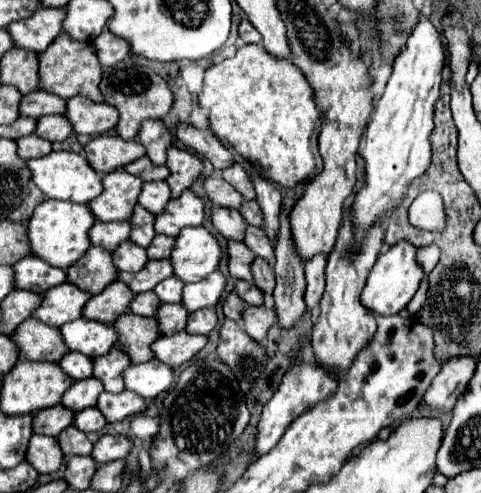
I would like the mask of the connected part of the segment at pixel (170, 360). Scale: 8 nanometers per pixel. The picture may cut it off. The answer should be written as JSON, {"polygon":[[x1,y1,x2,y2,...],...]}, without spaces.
{"polygon":[[180,331,180,333,168,335,168,337,162,335,152,345,152,351,156,353,156,359,160,359,172,367,180,367,182,363,196,357,198,351,206,345,206,341,208,341,206,335,192,335,192,333]]}

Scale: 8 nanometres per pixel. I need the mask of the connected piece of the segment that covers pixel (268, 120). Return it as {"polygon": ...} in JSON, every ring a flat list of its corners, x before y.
{"polygon":[[244,45,234,57,206,69,198,103,210,111,210,129,228,141,246,161,258,163,266,177,284,187,310,181,322,169,310,139,322,125,322,113,314,103,314,89,302,71,290,61,274,57,264,45]]}

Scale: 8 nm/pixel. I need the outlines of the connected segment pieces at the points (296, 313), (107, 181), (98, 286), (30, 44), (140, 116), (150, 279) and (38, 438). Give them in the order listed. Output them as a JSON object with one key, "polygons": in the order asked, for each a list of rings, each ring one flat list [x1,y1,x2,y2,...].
{"polygons":[[[280,213,280,235,276,237,276,289,274,301,278,311,278,323,282,327,292,327,306,311,304,303,304,259,292,249,292,231,288,225,288,215]],[[124,169,104,175,104,193,90,203,92,213,100,221,128,221,138,203,144,181]],[[90,247,88,253,68,269,68,281,82,291,98,295,106,285,114,283,118,269,112,263,112,253,102,247]],[[40,7,32,17,8,25,8,31,16,47,42,53,62,31,62,21,66,17,64,7]],[[126,59,114,67,104,67,104,77,100,83,100,91,104,95,104,101,118,107,120,121,116,125,116,131,122,139,134,139,140,131,140,125,144,119,162,119,170,111,174,103,174,95,168,87,168,83,156,75,152,69,144,65,136,65,132,59]],[[152,259,148,265,138,273,120,273,118,279,124,281,134,293,152,291,160,281,168,279,172,275,172,265,168,259]],[[34,435,30,439,26,461,38,471,38,473,54,473,60,469,64,455,60,451,58,439,46,437,46,435]]]}

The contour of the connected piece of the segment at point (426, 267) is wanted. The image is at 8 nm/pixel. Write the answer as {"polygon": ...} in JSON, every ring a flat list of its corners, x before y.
{"polygon":[[428,245,418,248,417,262,422,271,428,275,428,271,434,269,434,265,438,263,438,257,440,257,440,249,436,245]]}

